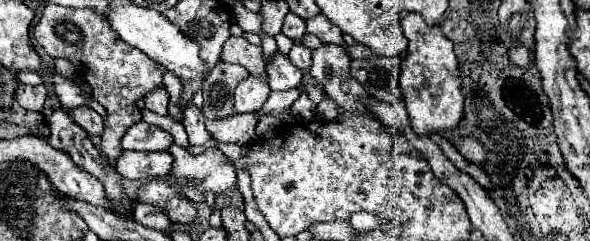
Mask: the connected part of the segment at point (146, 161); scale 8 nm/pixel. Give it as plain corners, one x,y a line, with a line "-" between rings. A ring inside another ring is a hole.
122,151
116,163
116,171
124,179
150,181
156,177
166,177
172,169
172,161
174,157
168,151
154,151
154,153

